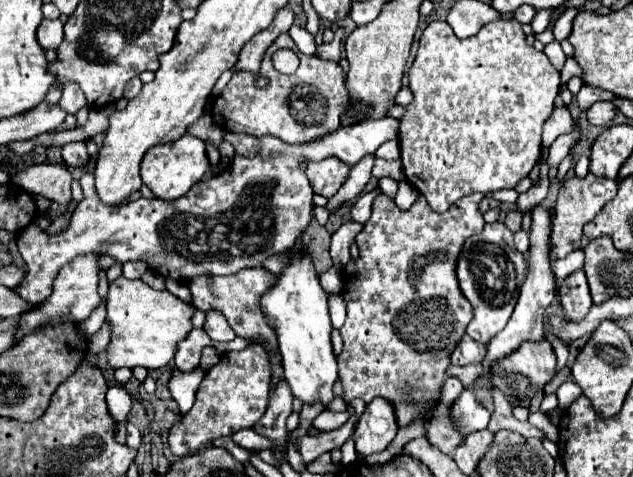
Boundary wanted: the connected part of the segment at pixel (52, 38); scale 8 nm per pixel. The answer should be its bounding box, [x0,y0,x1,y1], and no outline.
[38,20,64,50]

